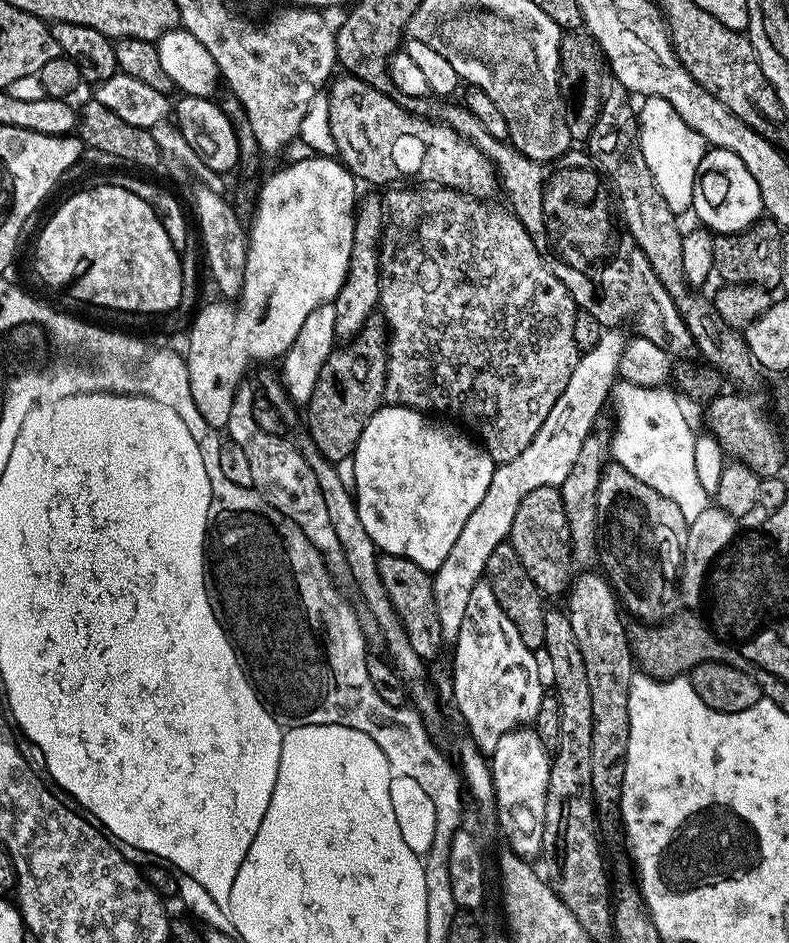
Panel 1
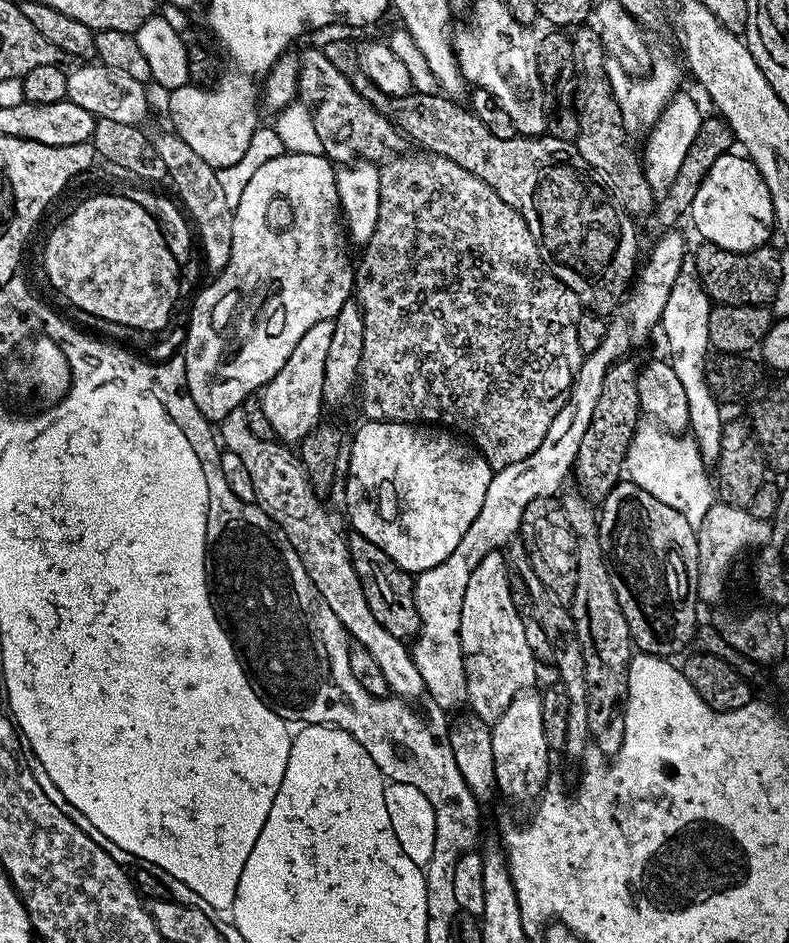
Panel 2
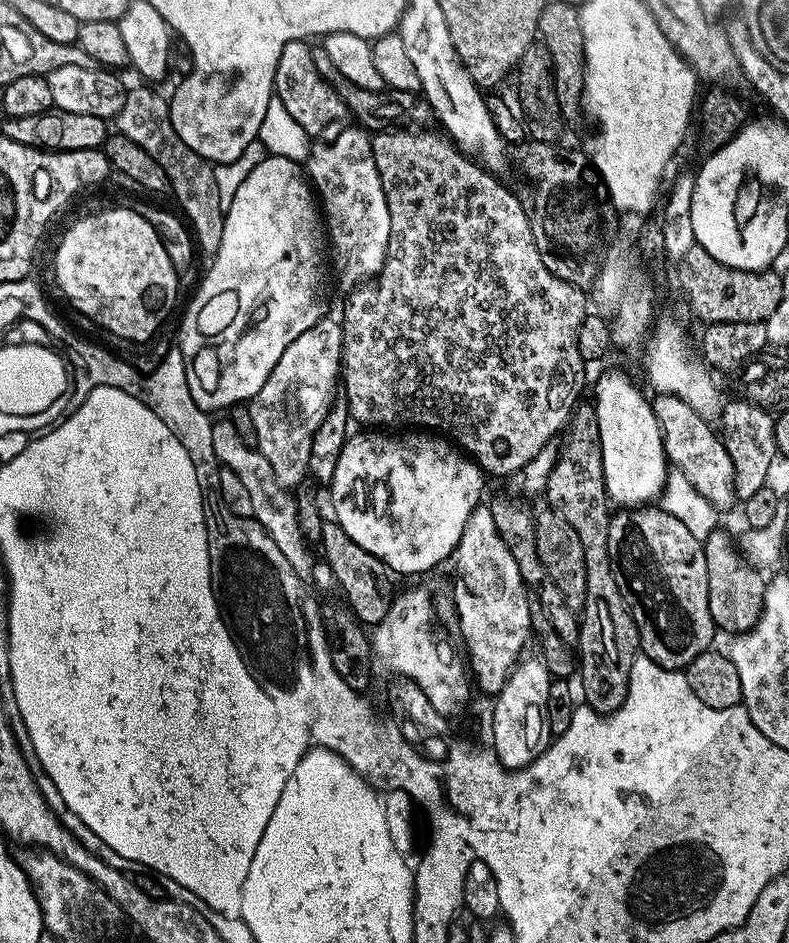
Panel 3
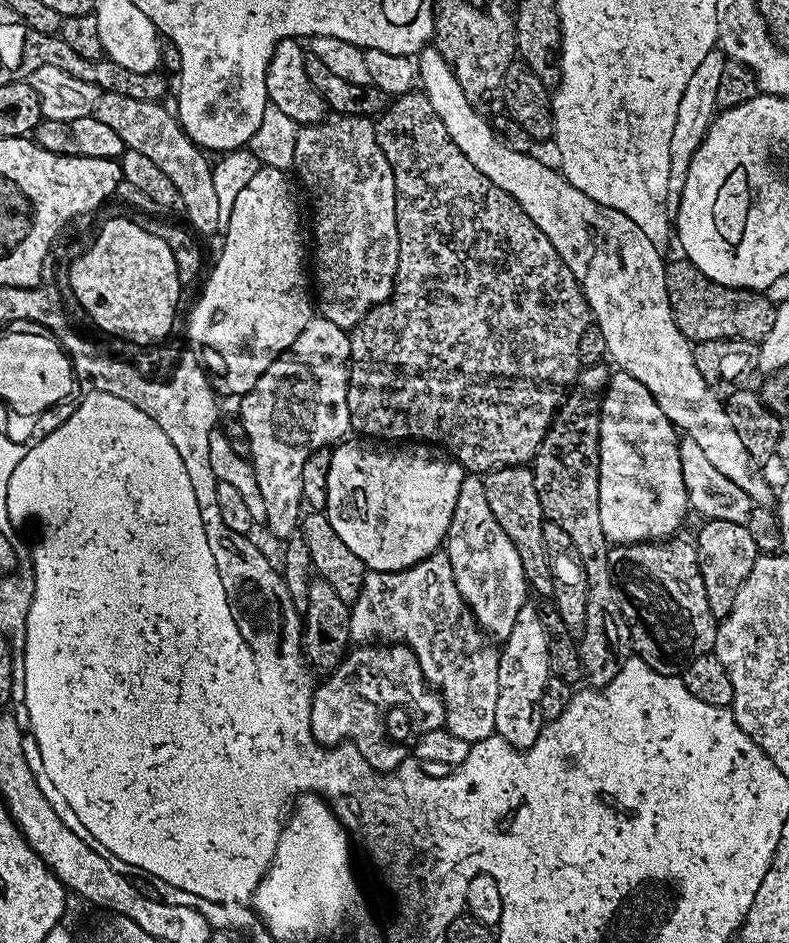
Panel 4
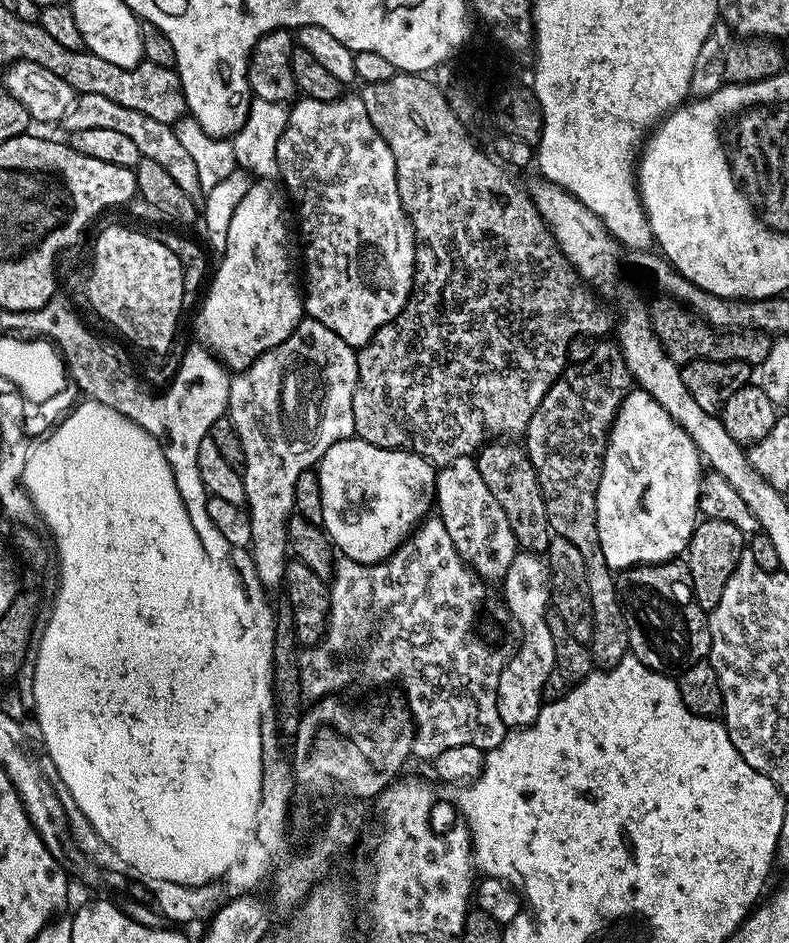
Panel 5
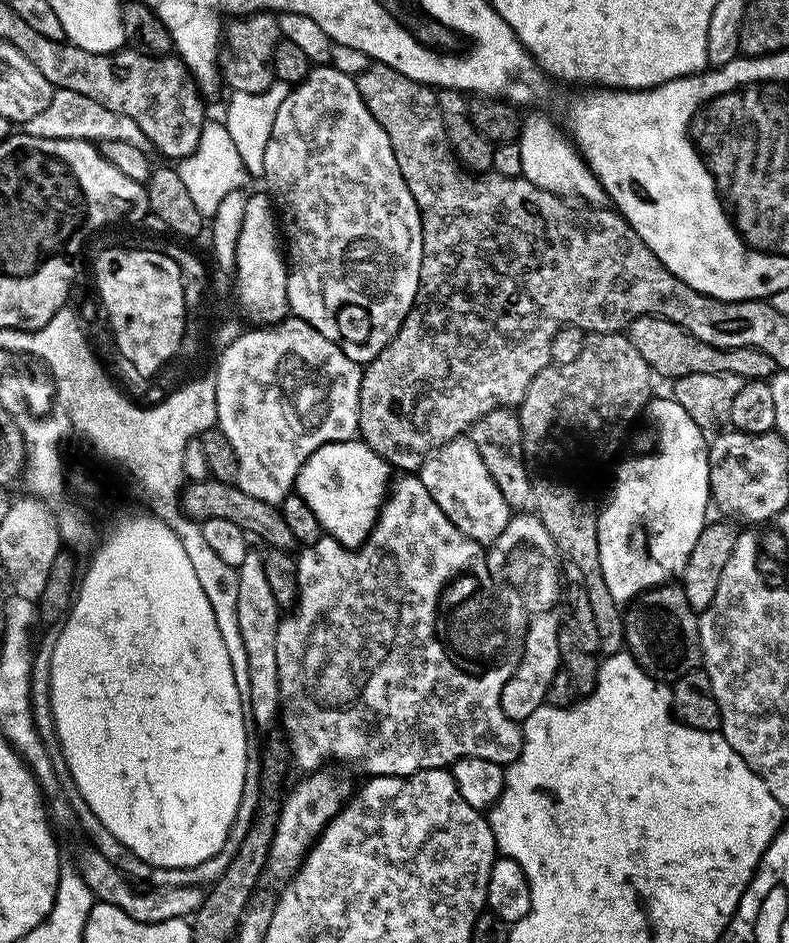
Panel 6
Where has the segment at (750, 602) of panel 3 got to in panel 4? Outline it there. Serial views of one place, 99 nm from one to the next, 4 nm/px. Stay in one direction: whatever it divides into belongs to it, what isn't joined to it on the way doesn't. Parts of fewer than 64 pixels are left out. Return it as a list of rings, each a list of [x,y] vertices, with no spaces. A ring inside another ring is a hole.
[[[716,520],[701,524],[700,533],[694,537],[698,570],[706,586],[706,602],[710,610],[718,618],[723,618],[730,614],[734,606],[736,591],[740,589],[742,582],[746,582],[750,570],[754,570],[758,553],[746,524]]]

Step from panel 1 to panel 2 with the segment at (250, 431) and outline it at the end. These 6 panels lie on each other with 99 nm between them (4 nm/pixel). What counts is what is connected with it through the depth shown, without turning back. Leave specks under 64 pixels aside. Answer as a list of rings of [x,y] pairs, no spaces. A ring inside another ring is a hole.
[[[243,407],[230,410],[230,414],[226,414],[226,418],[219,421],[218,439],[227,451],[242,458],[246,471],[250,474],[255,503],[286,534],[302,566],[306,566],[310,582],[318,586],[318,594],[326,598],[326,606],[330,606],[330,610],[338,614],[338,622],[342,622],[344,631],[355,643],[370,650],[374,662],[378,662],[382,675],[386,677],[389,693],[408,702],[412,702],[415,696],[423,697],[425,690],[422,674],[418,674],[418,666],[409,645],[394,638],[371,614],[367,596],[363,594],[362,582],[351,564],[347,539],[336,533],[336,528],[324,509],[325,501],[315,496],[299,455],[291,447],[275,439],[254,438],[254,434],[250,434],[250,426],[246,426]]]

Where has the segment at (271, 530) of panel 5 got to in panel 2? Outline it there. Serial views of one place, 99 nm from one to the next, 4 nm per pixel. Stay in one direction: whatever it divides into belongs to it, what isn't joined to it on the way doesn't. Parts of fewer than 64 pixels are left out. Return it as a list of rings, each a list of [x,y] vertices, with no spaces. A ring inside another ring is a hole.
[[[320,320],[310,326],[310,330],[302,334],[298,346],[294,346],[294,354],[286,358],[286,366],[282,366],[282,370],[278,370],[262,389],[260,401],[266,422],[272,428],[273,437],[285,445],[299,445],[321,423],[320,412],[324,408],[322,382],[326,374],[326,353],[333,335],[334,326],[330,320]]]

